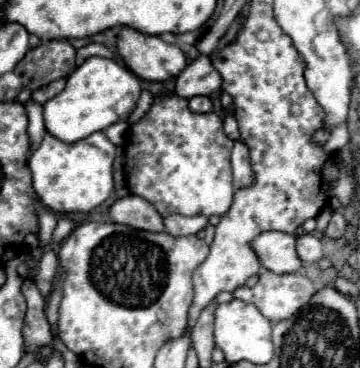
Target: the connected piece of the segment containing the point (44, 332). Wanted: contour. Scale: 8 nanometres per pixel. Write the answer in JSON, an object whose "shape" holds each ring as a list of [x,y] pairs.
{"shape":[[[25,280],[22,293],[27,303],[22,336],[24,336],[24,350],[36,352],[38,348],[52,342],[50,325],[44,313],[44,299],[33,281]]]}

